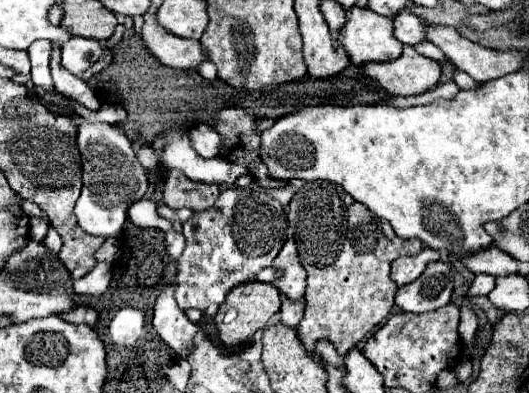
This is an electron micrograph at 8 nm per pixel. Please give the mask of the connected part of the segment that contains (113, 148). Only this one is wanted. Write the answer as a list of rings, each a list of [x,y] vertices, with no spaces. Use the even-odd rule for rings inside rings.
[[[71,116],[77,126],[77,148],[83,158],[83,190],[75,206],[79,226],[93,236],[117,236],[127,220],[127,208],[141,200],[149,188],[147,170],[139,164],[133,144],[119,124],[91,122],[81,116]]]

